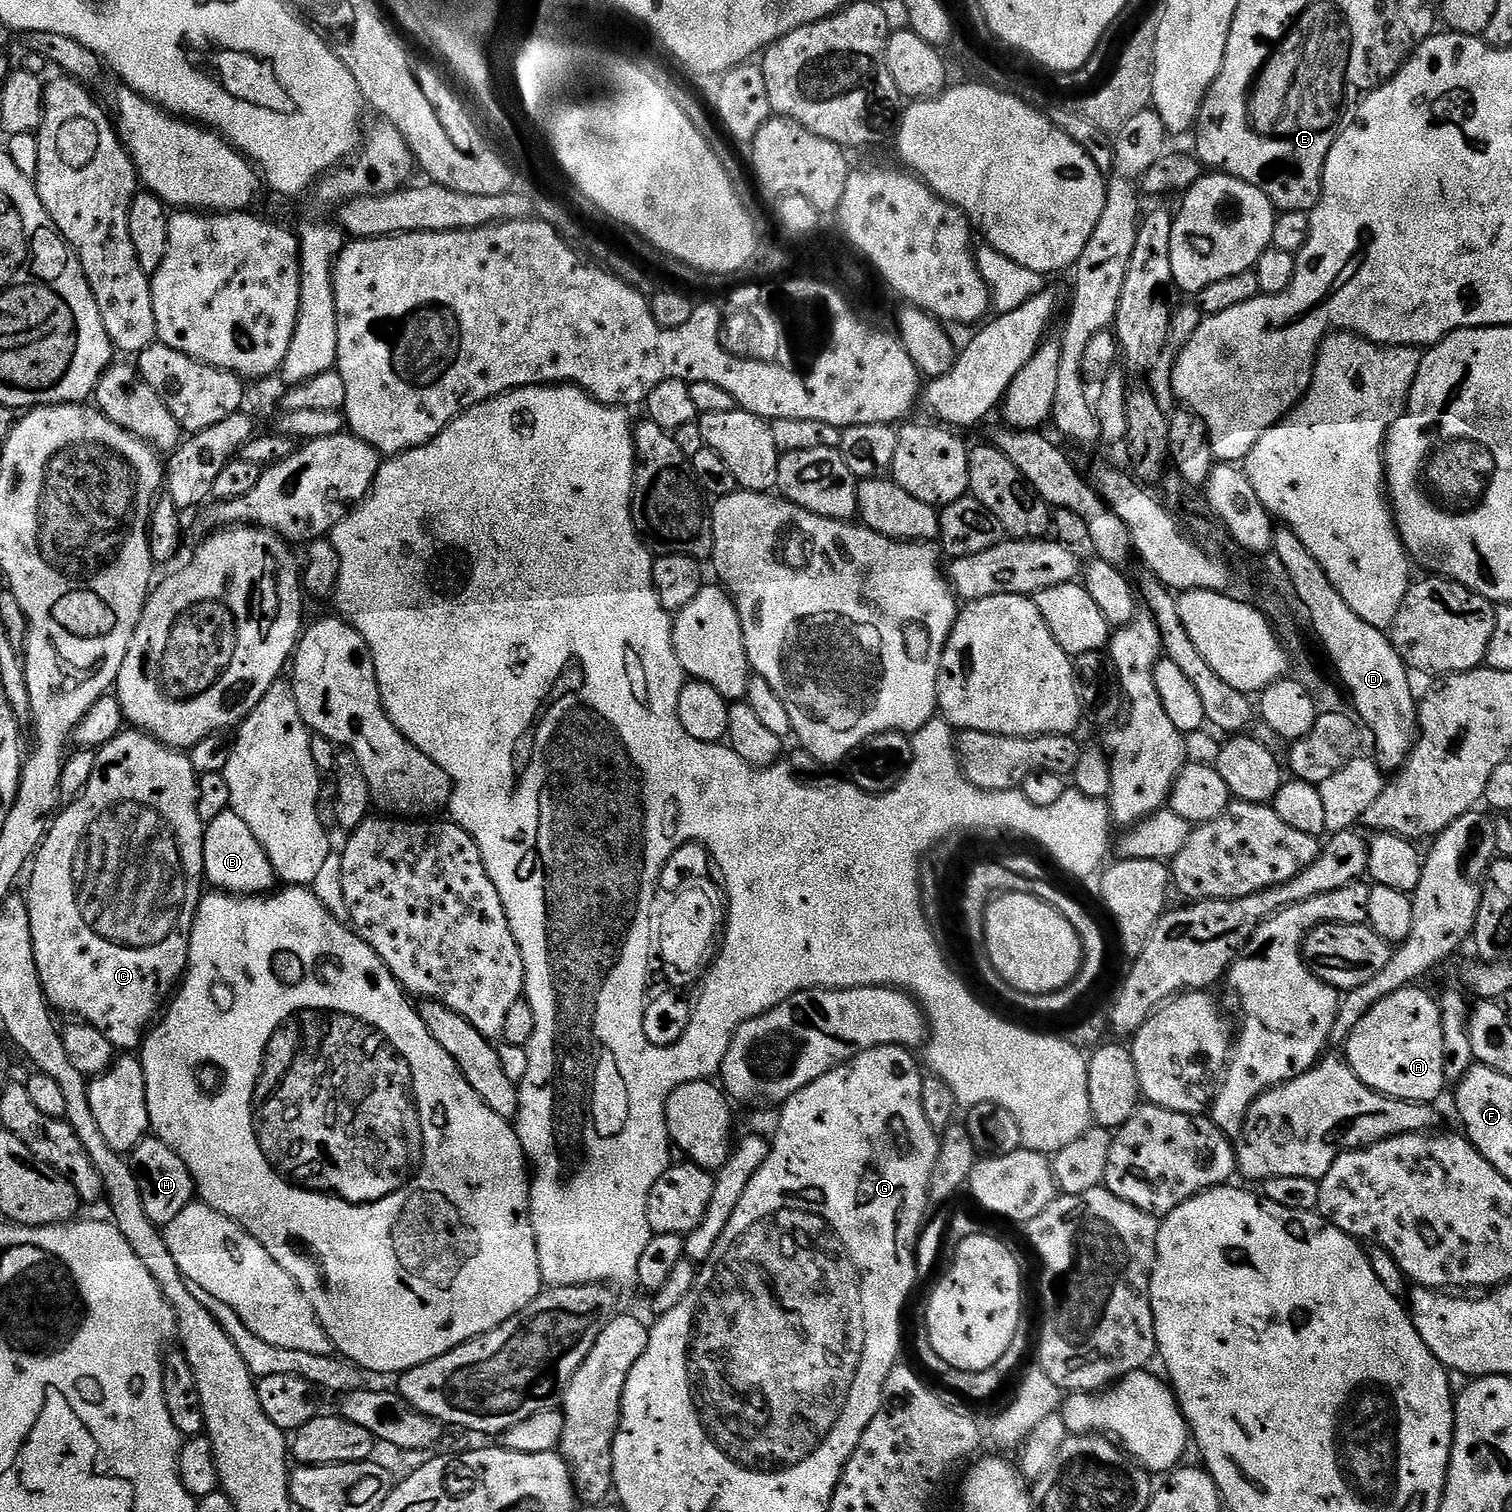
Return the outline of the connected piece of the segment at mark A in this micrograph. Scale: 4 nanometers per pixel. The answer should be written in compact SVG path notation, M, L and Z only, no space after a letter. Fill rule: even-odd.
M1409 986L1382 998L1354 1027L1342 1048L1346 1062L1361 1082L1370 1090L1395 1100L1409 1100L1415 1104L1432 1104L1446 1089L1442 1062L1442 1018L1435 995L1423 992L1420 986Z

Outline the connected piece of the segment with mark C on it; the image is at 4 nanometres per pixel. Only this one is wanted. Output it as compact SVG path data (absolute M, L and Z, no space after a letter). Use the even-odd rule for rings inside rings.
M125 730L104 744L96 752L96 769L86 790L68 808L53 819L40 851L30 864L32 877L28 880L26 899L30 910L30 934L34 942L34 962L38 962L38 978L49 1004L57 1013L69 1012L69 1017L79 1018L94 1026L118 1050L136 1050L144 1043L146 1033L154 1021L165 1011L170 997L177 991L188 971L190 934L196 917L196 907L202 899L200 884L204 878L204 830L206 822L198 814L198 773L192 765L191 755L179 748L167 748L143 730Z

